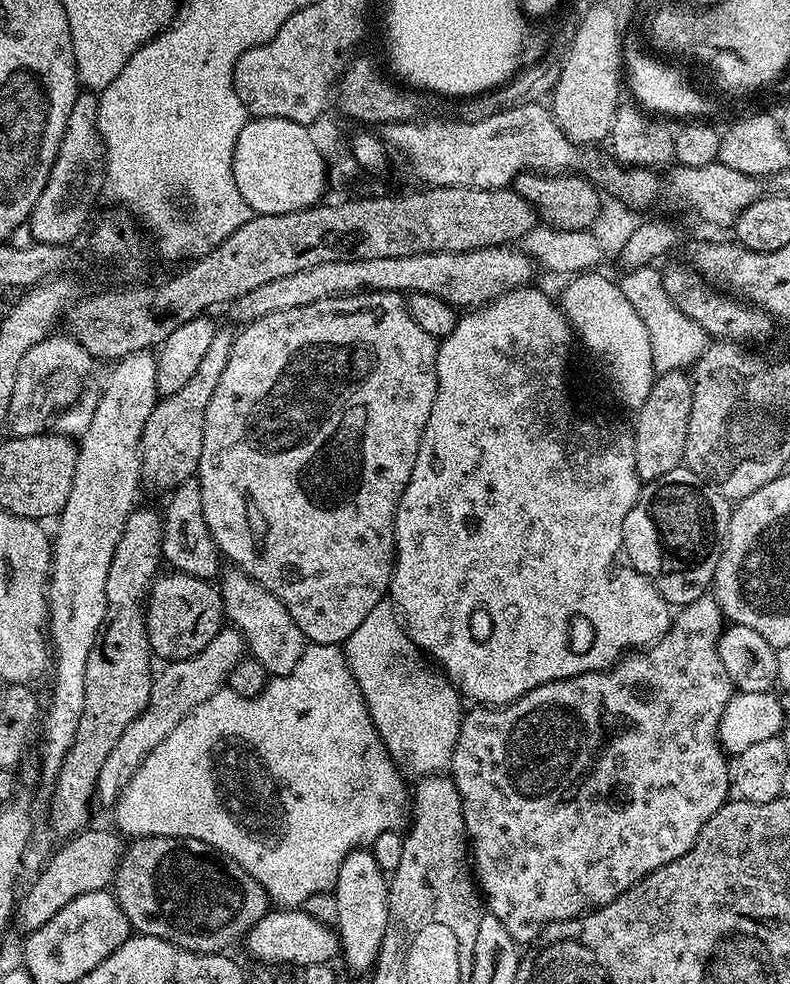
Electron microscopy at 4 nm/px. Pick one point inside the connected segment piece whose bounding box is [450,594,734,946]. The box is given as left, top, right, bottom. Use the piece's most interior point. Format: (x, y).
(573, 793)

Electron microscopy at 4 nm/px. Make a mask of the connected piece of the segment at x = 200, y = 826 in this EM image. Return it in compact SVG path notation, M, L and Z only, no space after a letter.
M312 644L310 660L311 656L312 664L301 663L298 674L291 678L273 679L255 698L227 694L228 696L221 695L219 698L202 702L202 706L195 708L161 744L154 746L154 750L140 764L130 782L120 791L120 797L114 805L117 824L115 827L128 838L174 836L206 842L229 860L238 862L238 866L242 866L242 870L246 870L246 874L250 874L250 878L254 878L254 882L258 882L266 890L269 901L280 908L300 908L306 898L332 892L336 886L338 870L342 870L342 862L351 852L357 851L361 846L371 845L372 840L378 838L378 834L400 832L405 827L410 816L410 788L404 785L405 777L392 761L392 755L386 750L370 718L368 707L358 690L358 682L344 661L343 647L334 644Z

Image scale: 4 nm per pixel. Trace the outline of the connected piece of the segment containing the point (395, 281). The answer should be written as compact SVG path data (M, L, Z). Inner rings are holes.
M516 246L479 248L473 252L431 252L406 258L318 262L318 266L298 270L298 274L286 274L286 278L262 282L262 286L250 290L250 294L242 294L242 298L233 300L230 311L237 325L243 326L253 324L258 318L266 318L266 314L278 314L278 310L310 306L310 302L350 296L354 292L421 292L434 294L457 310L475 310L491 300L497 300L504 292L531 285L532 267L532 257Z

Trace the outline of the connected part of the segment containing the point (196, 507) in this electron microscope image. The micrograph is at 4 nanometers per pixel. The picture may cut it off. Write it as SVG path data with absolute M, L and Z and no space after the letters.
M193 478L182 482L178 487L171 489L168 498L168 505L162 508L164 533L160 543L160 555L163 563L169 569L184 572L187 576L209 582L215 581L221 571L222 553L216 547L214 538L206 526L206 514L202 514L202 490L199 479Z

